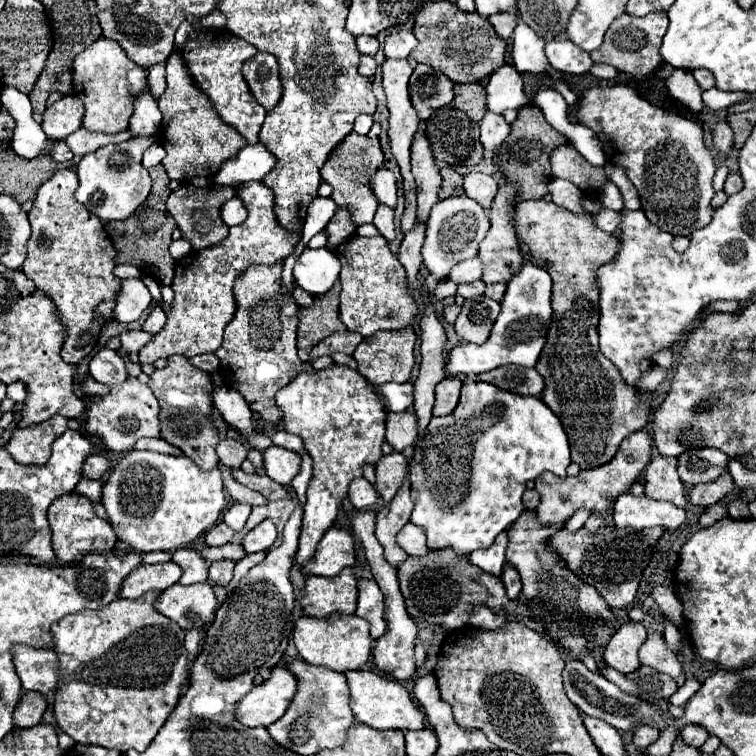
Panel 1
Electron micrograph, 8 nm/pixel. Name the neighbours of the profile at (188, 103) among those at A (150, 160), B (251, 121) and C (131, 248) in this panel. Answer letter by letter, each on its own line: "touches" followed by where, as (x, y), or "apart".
A: touches (163, 149)
B: touches (211, 100)
C: touches (166, 171)

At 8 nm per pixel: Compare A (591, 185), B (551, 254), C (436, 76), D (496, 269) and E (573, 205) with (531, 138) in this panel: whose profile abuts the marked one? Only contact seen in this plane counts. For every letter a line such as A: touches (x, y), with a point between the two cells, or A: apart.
A: touches (549, 158)
B: touches (528, 199)
C: apart
D: touches (514, 188)
E: touches (547, 184)

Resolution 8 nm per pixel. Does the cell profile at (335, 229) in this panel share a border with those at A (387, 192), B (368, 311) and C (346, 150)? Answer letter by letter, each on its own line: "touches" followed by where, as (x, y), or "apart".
A: apart
B: touches (344, 239)
C: touches (349, 216)

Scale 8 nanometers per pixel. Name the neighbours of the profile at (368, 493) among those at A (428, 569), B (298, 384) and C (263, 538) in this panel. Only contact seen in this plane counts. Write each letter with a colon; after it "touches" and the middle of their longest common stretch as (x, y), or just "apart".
A: apart
B: touches (351, 482)
C: apart

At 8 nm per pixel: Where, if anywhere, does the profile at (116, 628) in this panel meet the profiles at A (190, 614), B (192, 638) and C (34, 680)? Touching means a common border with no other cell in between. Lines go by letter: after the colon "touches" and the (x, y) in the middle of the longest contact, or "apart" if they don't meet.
A: touches (166, 615)
B: touches (184, 646)
C: touches (58, 667)

